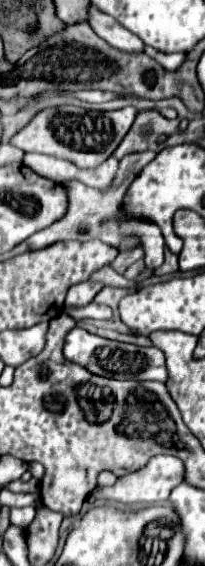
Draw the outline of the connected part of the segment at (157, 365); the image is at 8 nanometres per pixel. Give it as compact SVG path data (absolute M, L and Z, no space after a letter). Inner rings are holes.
M74 327L64 337L62 353L68 361L86 367L90 373L108 377L108 379L136 379L136 381L166 381L164 355L156 347L136 347L128 343L108 341L98 335L92 335L80 327Z

